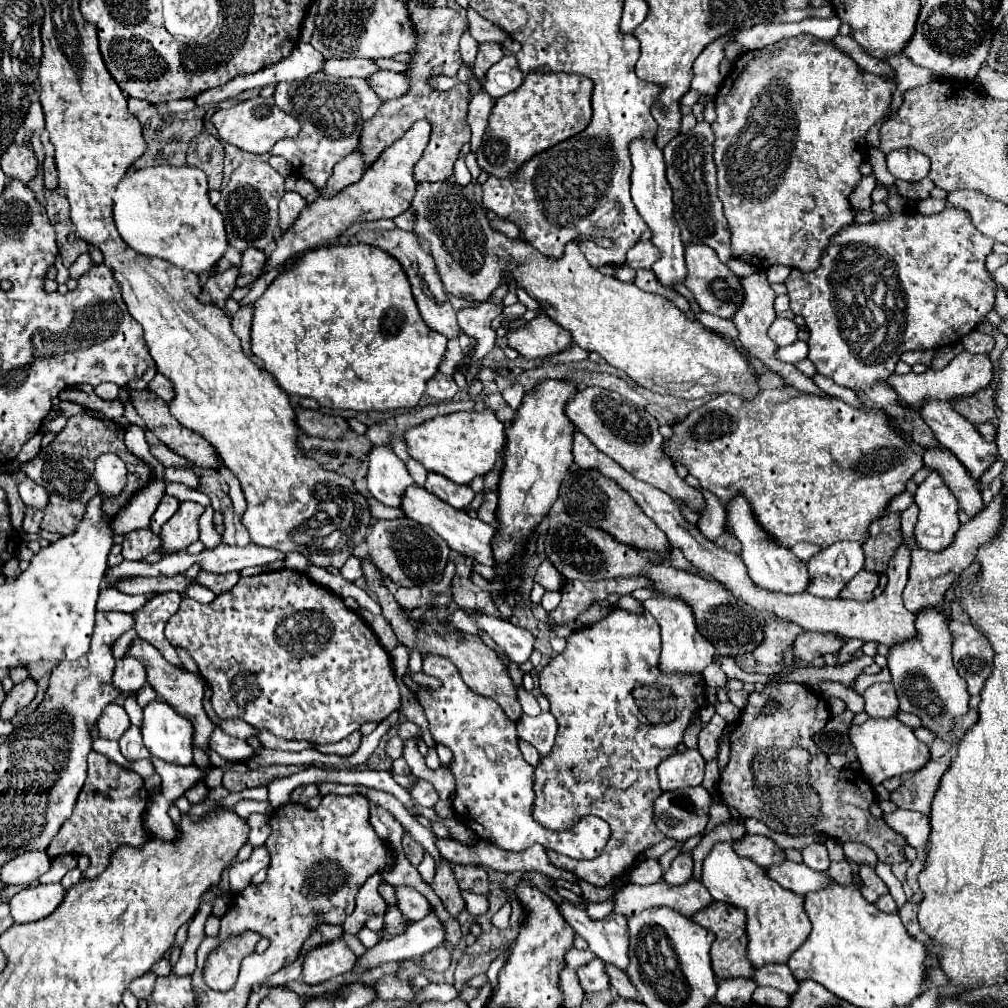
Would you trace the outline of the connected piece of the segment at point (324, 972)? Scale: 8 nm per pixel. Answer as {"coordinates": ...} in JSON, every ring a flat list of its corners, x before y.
{"coordinates":[[336,939,328,945,312,949,304,959,302,977,308,985,318,985,338,975,352,971,356,963,356,955,348,949,342,939]]}

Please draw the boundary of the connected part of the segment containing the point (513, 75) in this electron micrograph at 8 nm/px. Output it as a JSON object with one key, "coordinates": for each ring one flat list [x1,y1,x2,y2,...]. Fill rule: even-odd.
{"coordinates":[[506,55,496,65,490,67,484,89,490,95,498,97,498,95,506,95,506,93,512,93,514,89,518,89,522,85,522,81,524,81,524,73,520,71,516,57]]}

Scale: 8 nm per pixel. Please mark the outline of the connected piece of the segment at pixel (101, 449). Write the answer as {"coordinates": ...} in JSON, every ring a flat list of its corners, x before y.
{"coordinates":[[80,413,80,415,74,415,68,421,68,425,64,427,64,431,60,435,56,435,54,441,48,447,44,447,32,461,20,465,20,469,32,481,42,485,48,493,48,505,44,509,44,519,40,525,44,531,52,531,52,533,60,533,60,535,74,533,76,525,82,519,88,499,100,493,98,483,94,479,94,461,102,453,120,455,120,459,126,463,126,469,128,469,126,487,122,489,122,495,110,497,112,511,120,511,138,489,142,489,144,485,148,485,152,481,152,471,148,469,148,465,144,461,140,461,136,455,132,455,130,451,126,451,124,433,126,433,126,427,122,427,118,421,94,419,94,417]]}

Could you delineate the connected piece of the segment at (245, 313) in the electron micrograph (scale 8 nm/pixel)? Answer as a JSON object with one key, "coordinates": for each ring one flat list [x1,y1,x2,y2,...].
{"coordinates":[[242,305,238,309,236,315,232,315,232,329,234,333,240,337,242,341,242,349,248,357,252,357,252,351,250,351,250,327,252,327,252,313,254,313,254,307,252,305]]}

